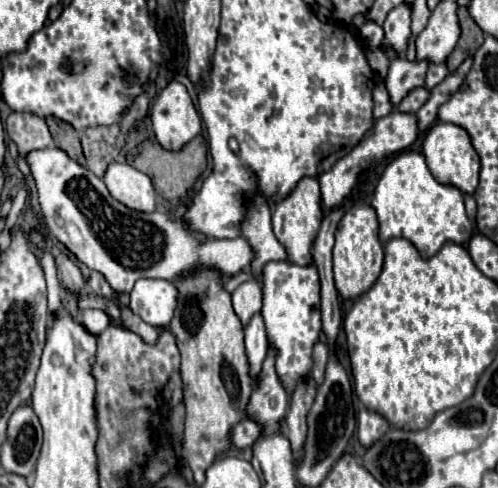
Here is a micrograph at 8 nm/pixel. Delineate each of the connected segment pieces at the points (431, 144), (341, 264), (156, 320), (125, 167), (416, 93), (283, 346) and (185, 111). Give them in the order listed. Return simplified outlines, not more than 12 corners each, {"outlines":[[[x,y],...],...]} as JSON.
{"outlines":[[[457,124],[429,128],[431,174],[473,194],[481,160]],[[353,204],[337,226],[333,274],[345,300],[383,270],[375,210]],[[143,278],[129,308],[147,324],[167,328],[179,304],[169,280]],[[111,162],[103,182],[113,198],[137,212],[157,208],[151,178]],[[415,88],[397,110],[415,114],[429,98],[427,88]],[[315,262],[263,266],[277,376],[291,396],[323,332]],[[169,82],[151,108],[157,142],[175,152],[201,132],[181,82]]]}

